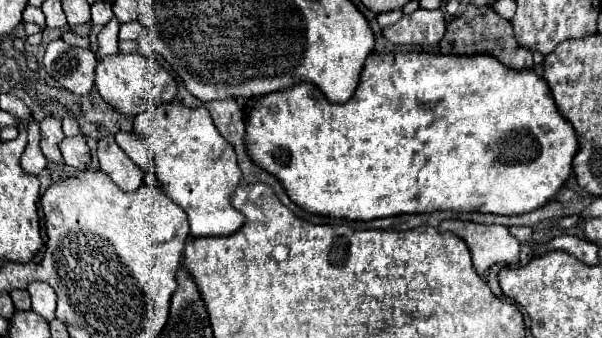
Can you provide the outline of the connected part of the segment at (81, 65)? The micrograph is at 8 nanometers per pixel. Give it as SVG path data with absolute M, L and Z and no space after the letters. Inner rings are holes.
M62 39L52 41L44 55L46 73L58 81L70 93L88 95L94 87L96 57L90 49L80 49L64 43Z

